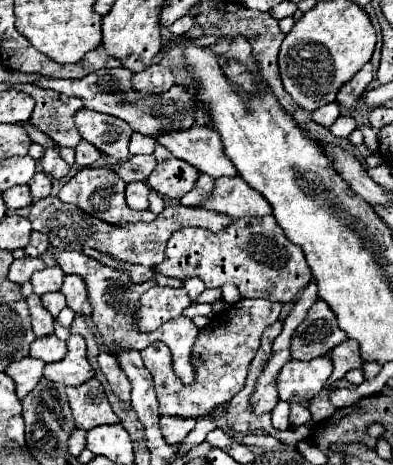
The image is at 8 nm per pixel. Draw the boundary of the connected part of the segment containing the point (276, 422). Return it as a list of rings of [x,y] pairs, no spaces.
[[[278,401],[276,407],[272,409],[272,425],[274,425],[274,429],[286,431],[286,429],[290,427],[290,423],[288,423],[288,413],[290,413],[288,403],[286,403],[286,401]]]

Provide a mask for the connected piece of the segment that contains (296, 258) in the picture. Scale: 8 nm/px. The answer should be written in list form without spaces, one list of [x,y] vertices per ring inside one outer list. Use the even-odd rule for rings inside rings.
[[[272,215],[232,219],[232,223],[218,233],[204,227],[182,227],[168,239],[164,261],[156,271],[180,281],[200,277],[206,287],[234,283],[242,297],[258,297],[278,303],[292,301],[312,279],[302,249],[282,233]]]

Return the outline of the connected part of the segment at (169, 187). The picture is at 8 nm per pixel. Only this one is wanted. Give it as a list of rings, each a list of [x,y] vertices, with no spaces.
[[[156,145],[154,155],[156,155],[156,167],[148,177],[148,185],[154,191],[172,199],[180,199],[180,195],[188,193],[196,185],[200,177],[200,171],[196,167],[184,163],[182,159],[176,159],[162,145]]]

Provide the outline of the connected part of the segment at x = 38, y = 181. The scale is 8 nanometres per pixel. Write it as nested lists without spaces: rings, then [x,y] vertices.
[[[38,171],[38,173],[32,177],[32,183],[28,183],[28,187],[30,187],[30,191],[32,191],[32,199],[38,201],[38,199],[50,195],[52,179],[50,179],[44,171]]]

